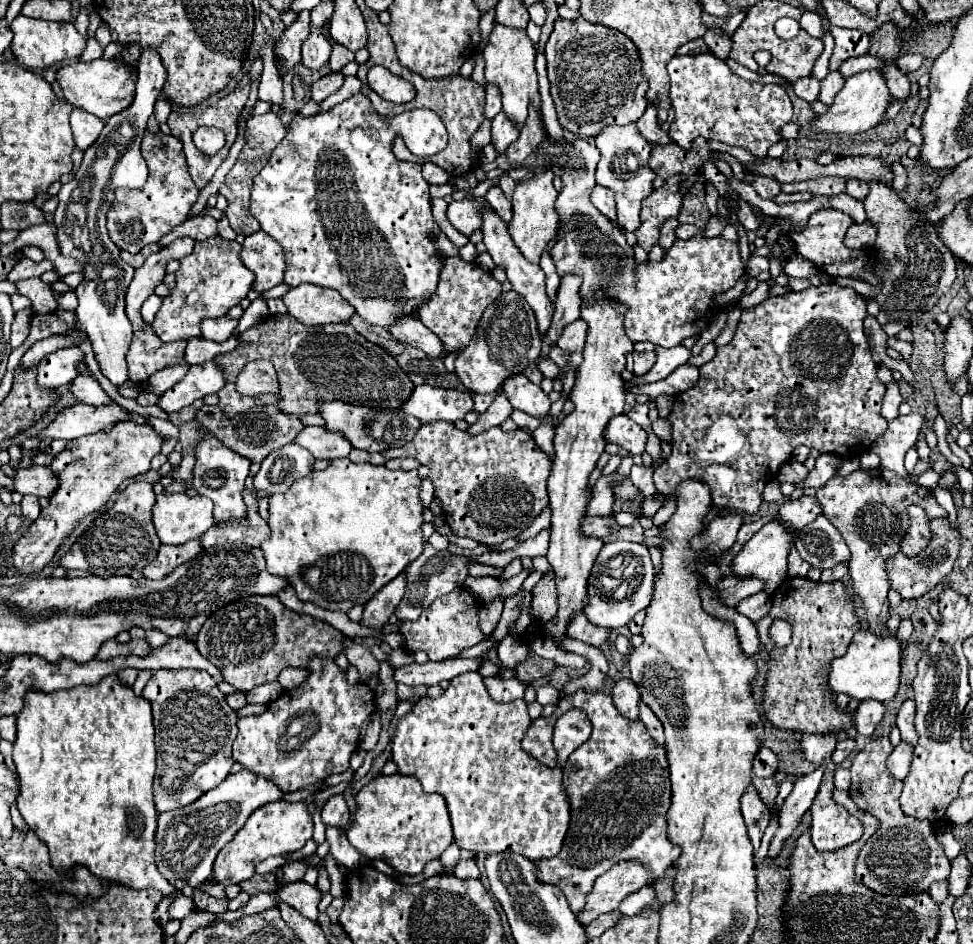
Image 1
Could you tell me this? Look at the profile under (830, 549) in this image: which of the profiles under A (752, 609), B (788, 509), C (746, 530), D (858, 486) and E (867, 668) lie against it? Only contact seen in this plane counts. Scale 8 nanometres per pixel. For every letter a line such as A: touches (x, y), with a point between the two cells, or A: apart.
A: apart
B: touches (808, 523)
C: apart
D: touches (840, 534)
E: apart

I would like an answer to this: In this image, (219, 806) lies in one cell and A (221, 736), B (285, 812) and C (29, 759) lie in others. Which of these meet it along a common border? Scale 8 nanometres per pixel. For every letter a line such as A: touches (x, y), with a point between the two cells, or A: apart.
A: touches (196, 799)
B: touches (239, 830)
C: touches (154, 861)

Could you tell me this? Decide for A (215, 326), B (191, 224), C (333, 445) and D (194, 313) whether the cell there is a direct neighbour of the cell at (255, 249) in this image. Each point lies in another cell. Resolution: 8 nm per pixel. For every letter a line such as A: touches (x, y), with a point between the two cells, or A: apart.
A: apart
B: apart
C: apart
D: touches (247, 266)

